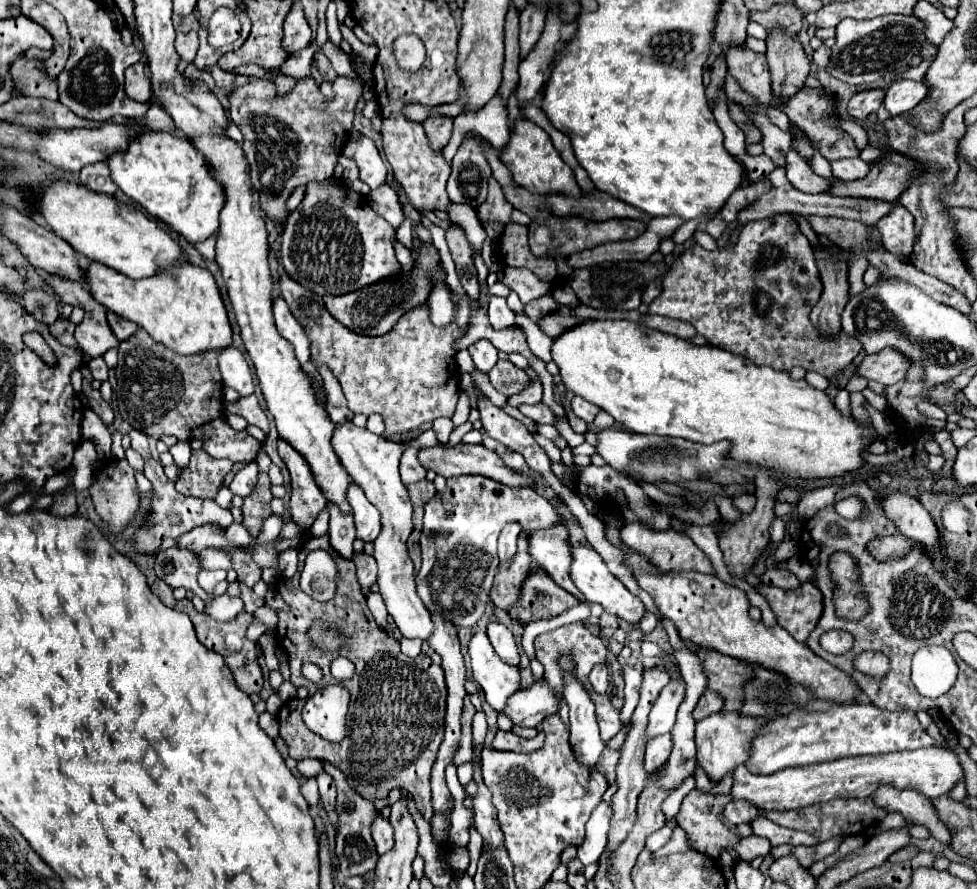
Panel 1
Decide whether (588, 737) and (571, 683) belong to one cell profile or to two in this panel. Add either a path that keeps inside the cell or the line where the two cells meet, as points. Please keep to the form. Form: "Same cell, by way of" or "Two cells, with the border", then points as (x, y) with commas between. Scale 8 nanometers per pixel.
Same cell, by way of (582, 710)

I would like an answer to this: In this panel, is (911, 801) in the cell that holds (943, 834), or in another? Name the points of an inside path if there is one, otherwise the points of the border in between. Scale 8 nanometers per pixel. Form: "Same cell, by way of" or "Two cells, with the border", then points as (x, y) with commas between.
Same cell, by way of (928, 818)

